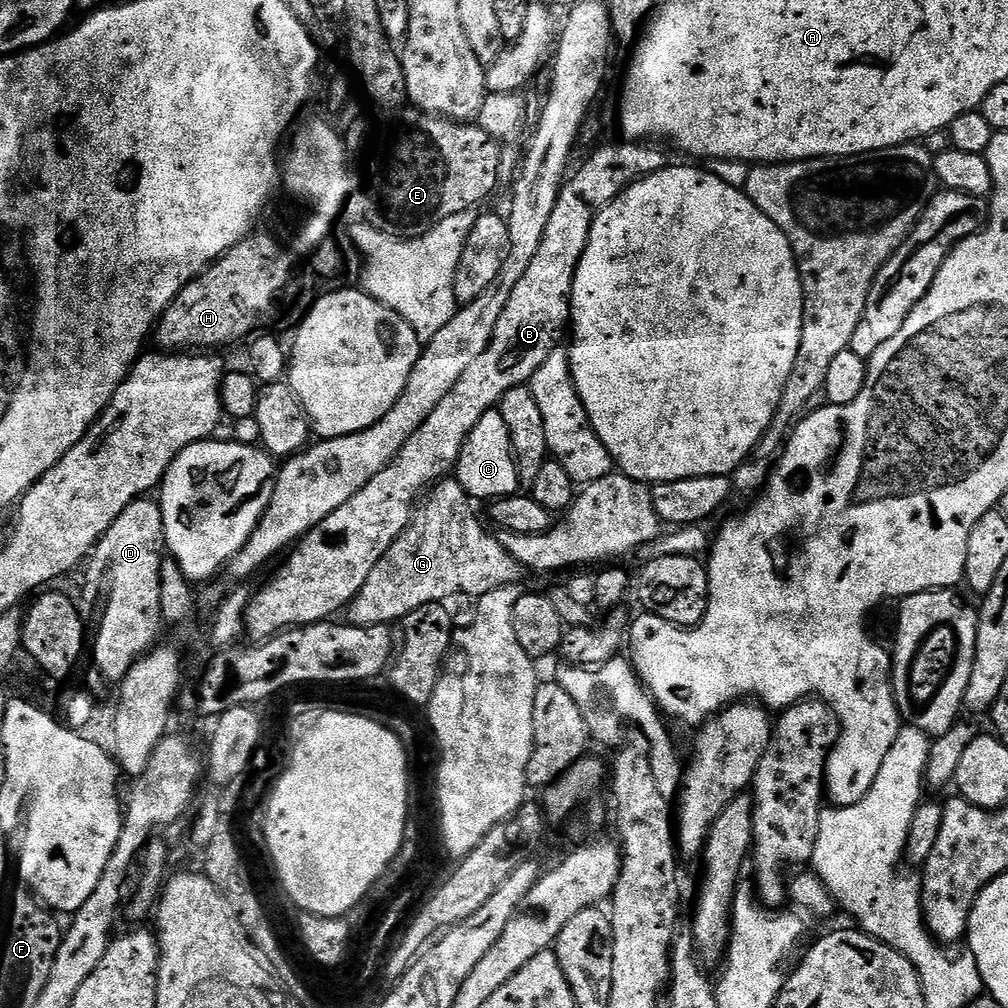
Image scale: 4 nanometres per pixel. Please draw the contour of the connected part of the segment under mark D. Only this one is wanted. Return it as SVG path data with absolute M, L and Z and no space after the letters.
M152 498L135 500L114 518L87 565L88 589L84 596L93 599L88 616L96 623L96 633L90 636L90 656L96 659L97 670L115 682L124 681L133 664L157 643L156 635L162 629L160 562L166 552L164 523L159 503L148 499Z

